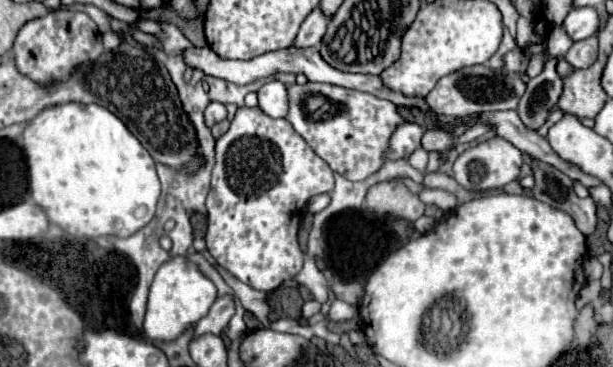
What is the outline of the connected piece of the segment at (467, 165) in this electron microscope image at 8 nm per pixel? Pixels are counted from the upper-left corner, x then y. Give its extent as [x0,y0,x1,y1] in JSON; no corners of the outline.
[453,137,521,189]

